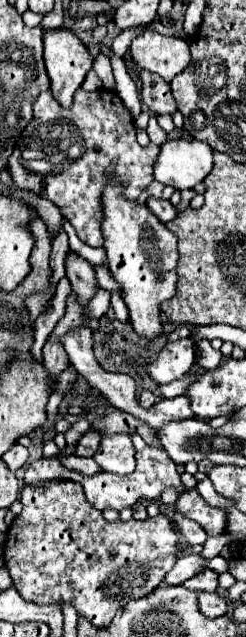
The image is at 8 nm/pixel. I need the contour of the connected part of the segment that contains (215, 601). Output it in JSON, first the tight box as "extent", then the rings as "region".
{"extent":[195,592,227,618],"region":[[[195,592],[197,594],[197,606],[205,616],[217,618],[227,612],[227,602],[217,592]]]}

